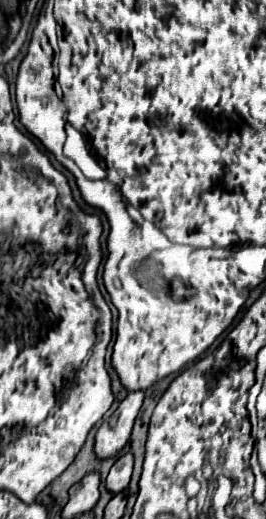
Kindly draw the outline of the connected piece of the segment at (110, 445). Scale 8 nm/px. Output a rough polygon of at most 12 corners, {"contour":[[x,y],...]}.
{"contour":[[129,392],[95,434],[99,458],[129,440],[145,394]]}

